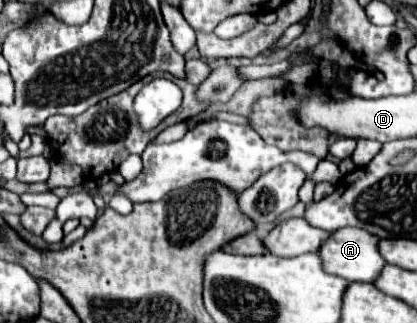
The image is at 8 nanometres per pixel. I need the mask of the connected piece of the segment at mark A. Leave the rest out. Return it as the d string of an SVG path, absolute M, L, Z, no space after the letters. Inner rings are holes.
M344 227L338 229L334 233L330 233L330 237L324 241L324 245L318 249L324 271L344 277L346 281L364 281L364 283L372 283L382 267L384 267L384 259L378 253L378 237L374 237L372 233L366 233L364 229L356 229L356 227Z

